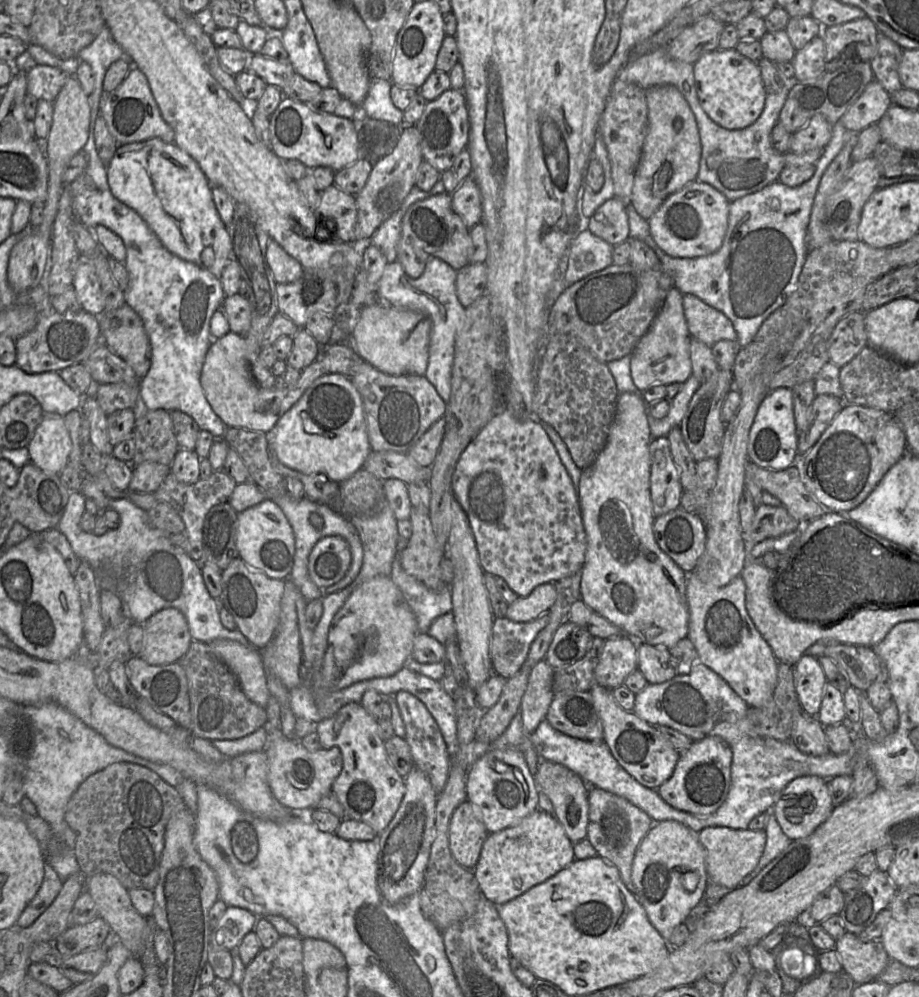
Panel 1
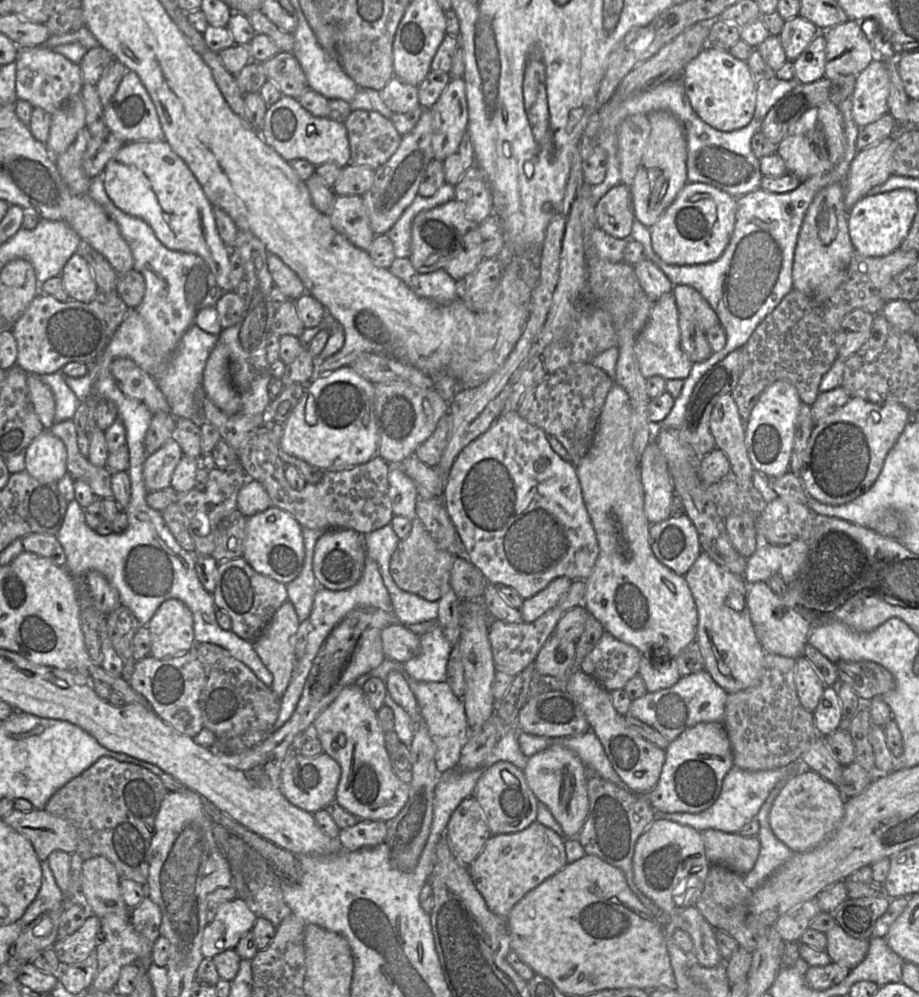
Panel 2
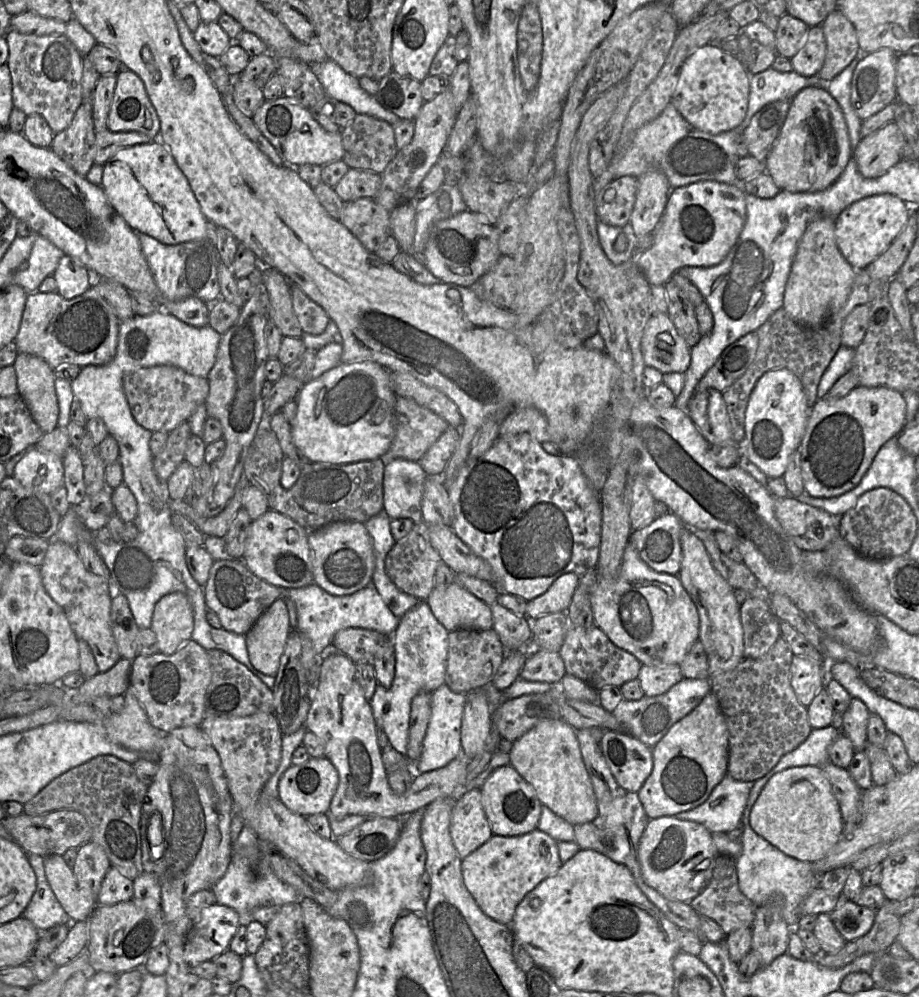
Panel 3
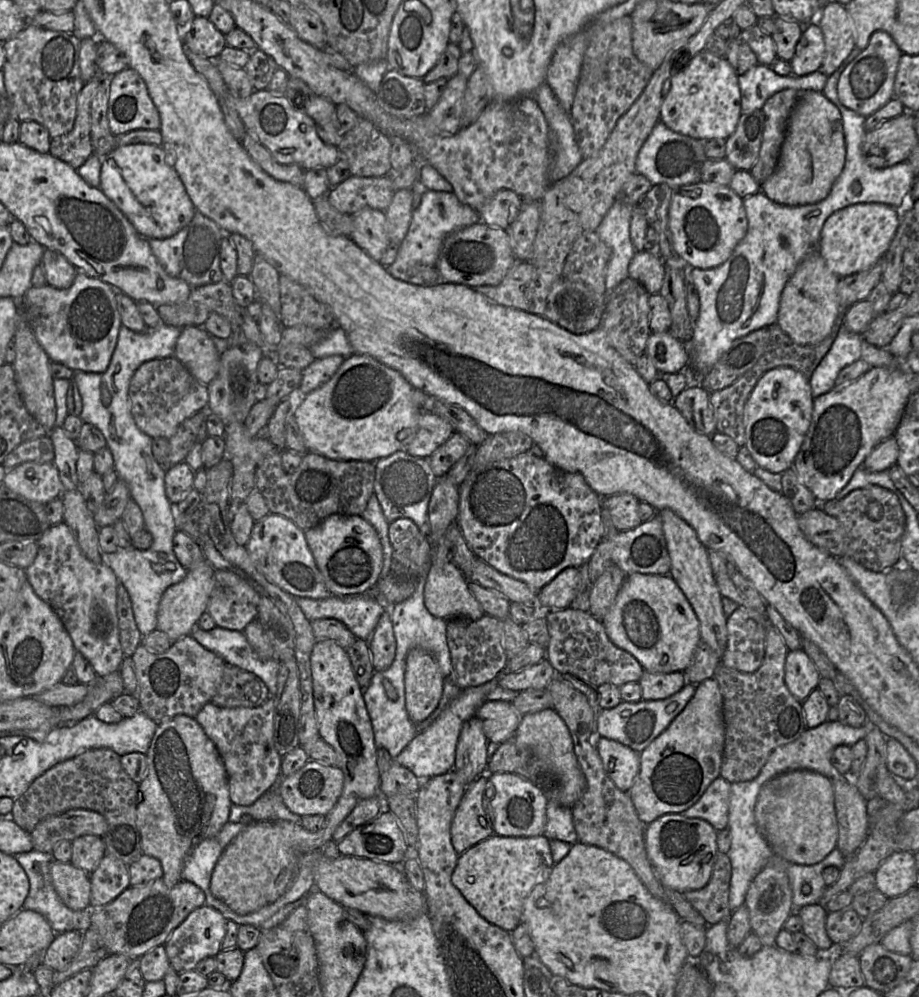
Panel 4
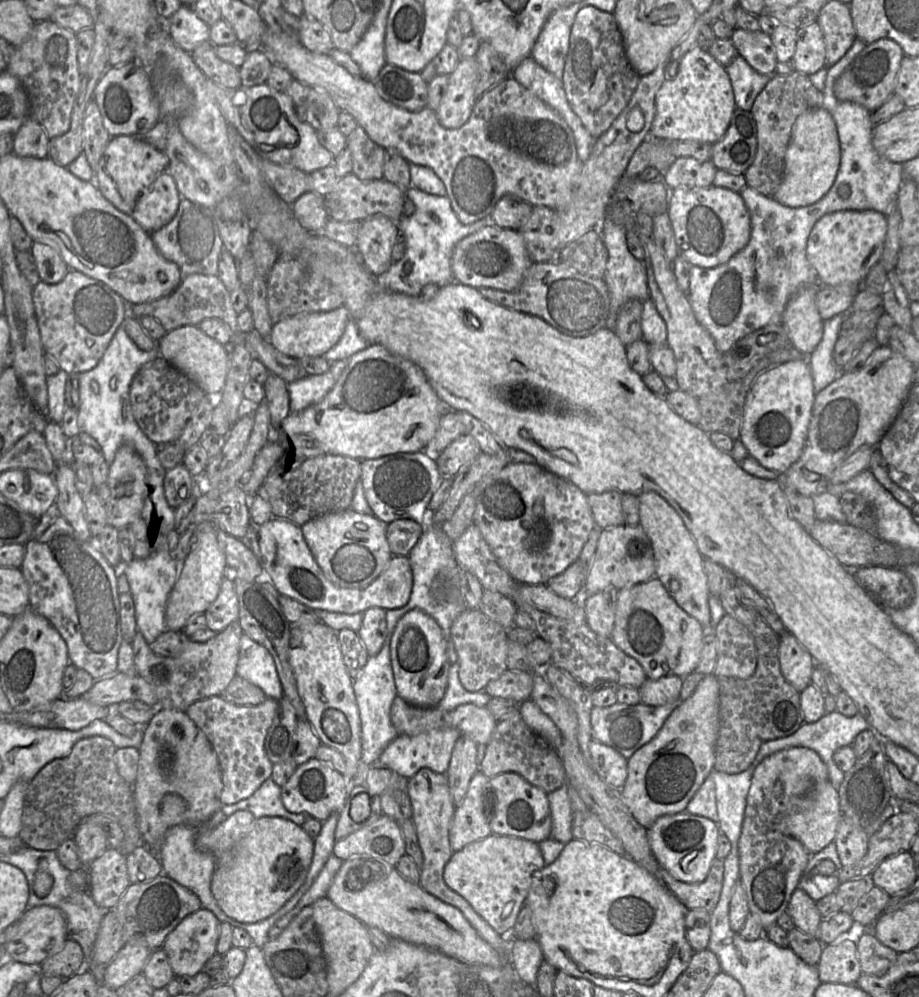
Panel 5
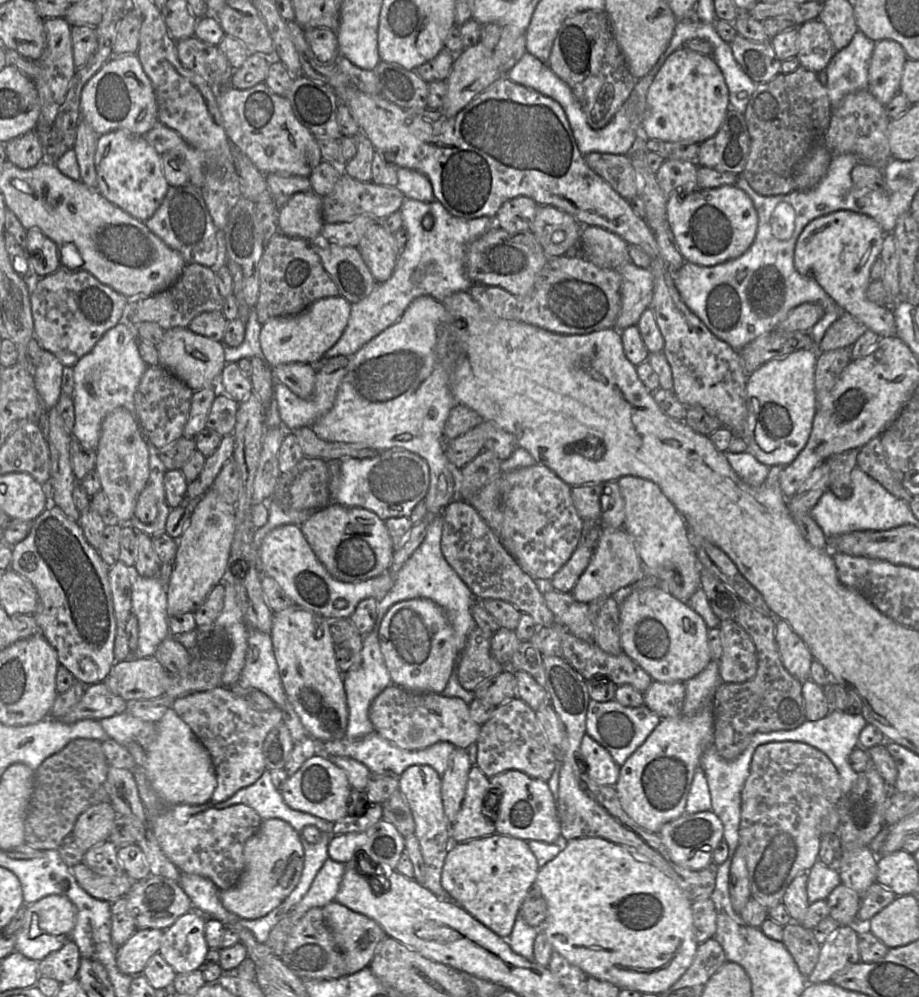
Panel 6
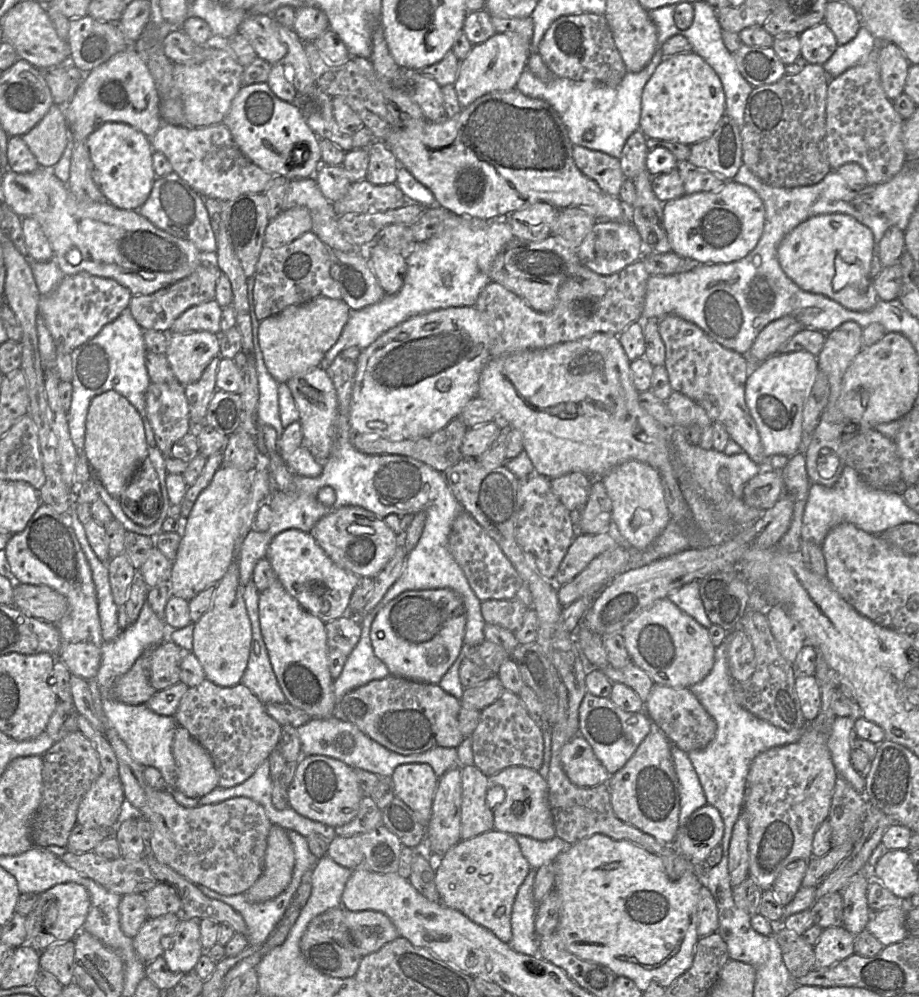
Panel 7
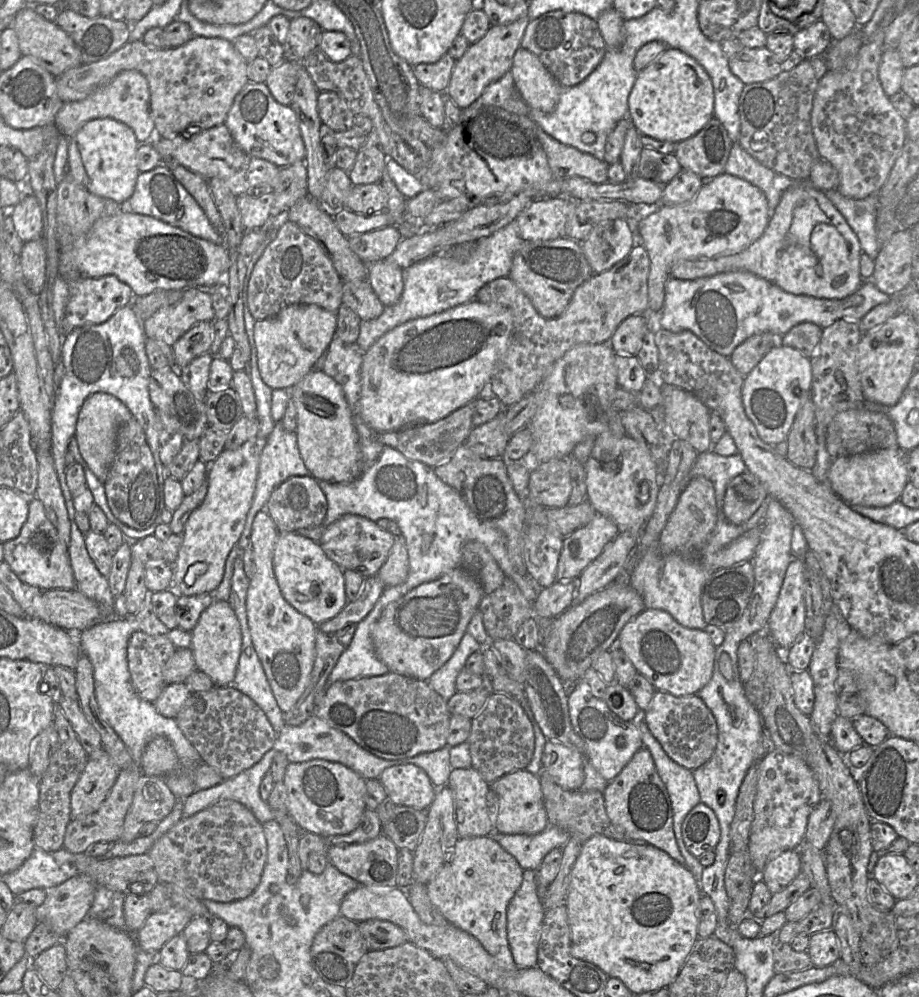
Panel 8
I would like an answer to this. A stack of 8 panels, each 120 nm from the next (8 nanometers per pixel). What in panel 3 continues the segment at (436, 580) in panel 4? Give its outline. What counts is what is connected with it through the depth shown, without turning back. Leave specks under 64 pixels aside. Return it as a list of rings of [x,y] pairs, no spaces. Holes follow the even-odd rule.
[[[454,581],[447,587],[434,587],[426,600],[435,618],[452,631],[460,628],[493,628],[491,607]]]

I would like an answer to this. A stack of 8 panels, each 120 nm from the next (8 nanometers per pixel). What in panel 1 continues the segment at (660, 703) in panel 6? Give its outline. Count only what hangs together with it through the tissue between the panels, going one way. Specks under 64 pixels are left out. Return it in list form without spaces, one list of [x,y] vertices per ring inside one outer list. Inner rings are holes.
[[[637,643],[637,648],[637,669],[648,684],[663,683],[677,675],[677,670],[671,666],[671,655],[666,646]]]

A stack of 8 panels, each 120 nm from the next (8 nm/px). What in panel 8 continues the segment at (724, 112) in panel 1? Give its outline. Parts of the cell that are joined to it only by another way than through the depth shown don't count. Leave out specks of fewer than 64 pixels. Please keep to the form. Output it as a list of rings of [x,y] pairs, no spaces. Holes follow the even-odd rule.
[[[668,47],[638,72],[628,106],[628,117],[641,135],[678,143],[695,135],[713,118],[713,84],[706,70],[694,58]]]

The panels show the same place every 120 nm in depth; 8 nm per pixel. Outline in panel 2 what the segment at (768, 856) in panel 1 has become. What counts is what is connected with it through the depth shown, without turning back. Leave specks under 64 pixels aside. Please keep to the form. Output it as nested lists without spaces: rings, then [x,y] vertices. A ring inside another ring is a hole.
[[[783,779],[776,784],[755,817],[760,825],[757,835],[760,841],[759,855],[752,870],[743,876],[744,885],[751,891],[795,853],[774,835],[769,823],[771,807],[787,781]]]

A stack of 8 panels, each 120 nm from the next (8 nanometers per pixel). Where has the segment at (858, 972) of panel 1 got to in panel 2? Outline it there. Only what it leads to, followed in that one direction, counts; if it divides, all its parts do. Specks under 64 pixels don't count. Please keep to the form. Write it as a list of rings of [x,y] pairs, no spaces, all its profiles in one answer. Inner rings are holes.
[[[835,924],[825,935],[827,937],[826,953],[832,962],[840,966],[846,966],[852,970],[864,960],[868,953],[867,939],[849,936],[838,924]]]

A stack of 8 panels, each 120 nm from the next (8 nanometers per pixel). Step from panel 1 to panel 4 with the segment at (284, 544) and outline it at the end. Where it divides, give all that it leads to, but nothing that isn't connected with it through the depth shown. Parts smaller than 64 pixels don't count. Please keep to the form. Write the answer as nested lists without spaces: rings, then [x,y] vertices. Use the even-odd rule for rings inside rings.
[[[269,513],[263,519],[254,523],[250,539],[245,547],[256,569],[268,581],[291,596],[325,599],[332,595],[316,566],[305,538],[305,531],[290,519],[279,514]]]

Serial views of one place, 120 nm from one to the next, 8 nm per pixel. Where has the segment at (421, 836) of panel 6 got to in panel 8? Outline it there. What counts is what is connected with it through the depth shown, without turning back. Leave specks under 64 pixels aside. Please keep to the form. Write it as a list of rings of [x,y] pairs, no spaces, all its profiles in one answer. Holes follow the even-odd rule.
[[[400,764],[386,768],[378,780],[395,805],[427,810],[438,788],[427,773],[414,764]]]

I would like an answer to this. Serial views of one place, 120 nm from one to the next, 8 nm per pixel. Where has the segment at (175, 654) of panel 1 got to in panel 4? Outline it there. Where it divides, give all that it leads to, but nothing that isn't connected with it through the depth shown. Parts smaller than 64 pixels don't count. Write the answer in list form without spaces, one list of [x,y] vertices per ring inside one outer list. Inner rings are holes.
[[[203,561],[199,566],[189,569],[182,581],[166,589],[158,608],[157,630],[165,632],[173,642],[191,634],[201,615],[207,612],[210,594],[214,587],[214,572],[215,569],[209,562]]]

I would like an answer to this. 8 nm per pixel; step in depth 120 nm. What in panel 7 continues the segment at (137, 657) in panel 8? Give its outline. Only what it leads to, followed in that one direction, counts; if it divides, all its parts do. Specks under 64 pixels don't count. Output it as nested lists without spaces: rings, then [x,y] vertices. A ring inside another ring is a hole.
[[[154,648],[143,652],[131,668],[115,680],[110,697],[123,703],[146,704],[157,690],[150,683],[151,655]]]

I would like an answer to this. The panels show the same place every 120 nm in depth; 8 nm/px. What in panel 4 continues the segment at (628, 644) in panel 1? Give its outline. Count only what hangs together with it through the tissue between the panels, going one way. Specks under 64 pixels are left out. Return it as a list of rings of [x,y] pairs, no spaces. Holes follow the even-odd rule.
[[[574,608],[551,611],[541,611],[544,614],[549,632],[549,643],[546,648],[546,658],[557,674],[570,674],[585,683],[599,687],[602,684],[612,684],[620,688],[628,682],[638,682],[644,669],[630,653],[614,645],[608,638],[602,622],[589,612]]]

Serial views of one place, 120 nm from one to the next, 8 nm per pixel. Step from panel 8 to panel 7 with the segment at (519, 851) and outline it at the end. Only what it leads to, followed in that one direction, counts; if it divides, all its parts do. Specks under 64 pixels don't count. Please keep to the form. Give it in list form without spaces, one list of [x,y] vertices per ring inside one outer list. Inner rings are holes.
[[[514,835],[521,852],[532,870],[553,862],[568,845],[559,837],[555,836],[550,840],[540,841],[523,835]]]

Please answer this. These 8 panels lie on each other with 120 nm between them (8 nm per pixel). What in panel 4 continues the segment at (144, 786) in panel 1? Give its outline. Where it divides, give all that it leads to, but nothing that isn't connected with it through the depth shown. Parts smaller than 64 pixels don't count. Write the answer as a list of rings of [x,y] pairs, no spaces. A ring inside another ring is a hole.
[[[94,748],[94,749],[85,750],[71,759],[68,759],[66,761],[56,764],[55,766],[53,766],[52,768],[47,770],[44,774],[42,774],[40,777],[38,777],[30,785],[30,787],[27,789],[27,791],[22,796],[20,796],[18,799],[15,800],[14,807],[13,807],[12,813],[11,813],[12,819],[15,821],[15,823],[21,829],[23,829],[24,831],[26,831],[28,833],[31,833],[35,829],[37,824],[48,816],[59,815],[66,811],[74,810],[74,809],[85,809],[85,810],[95,811],[95,812],[101,814],[107,821],[108,829],[107,829],[106,833],[101,837],[105,843],[106,853],[122,860],[127,866],[131,865],[132,863],[136,862],[143,854],[142,849],[141,849],[141,837],[140,837],[140,833],[139,833],[139,830],[136,825],[136,809],[137,809],[137,805],[139,802],[139,793],[140,792],[139,792],[139,784],[137,784],[135,781],[133,781],[122,768],[121,762],[120,762],[120,757],[121,756],[119,756],[116,752],[114,752],[111,749]]]

